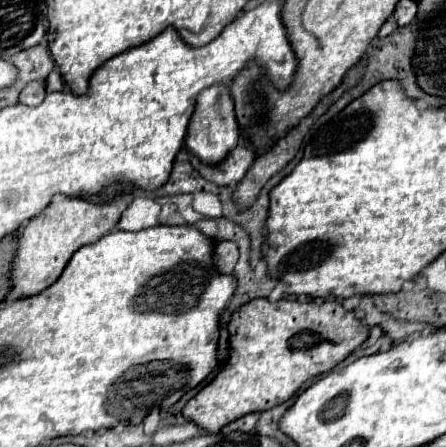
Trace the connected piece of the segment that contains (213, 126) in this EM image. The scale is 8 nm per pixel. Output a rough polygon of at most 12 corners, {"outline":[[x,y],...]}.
{"outline":[[223,85],[197,97],[185,149],[217,165],[239,143]]}

